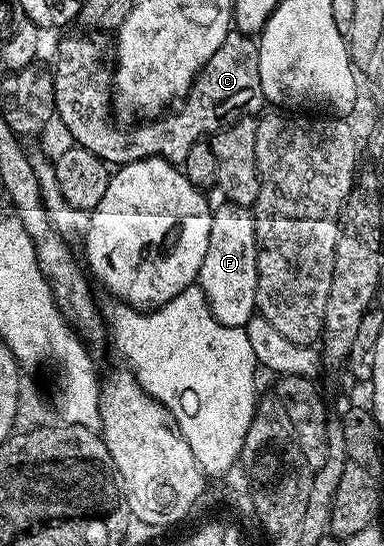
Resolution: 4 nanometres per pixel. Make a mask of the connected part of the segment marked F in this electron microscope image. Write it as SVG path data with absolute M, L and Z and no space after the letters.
M221 202L212 209L211 238L197 275L214 318L223 326L244 328L257 312L257 239L253 213L248 208Z

